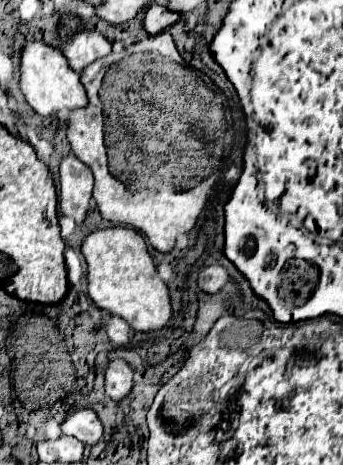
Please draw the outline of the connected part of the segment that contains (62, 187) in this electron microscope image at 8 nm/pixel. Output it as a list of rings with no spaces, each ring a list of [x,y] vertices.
[[[63,157],[59,165],[59,209],[81,223],[91,205],[91,189],[91,171],[77,157]]]

